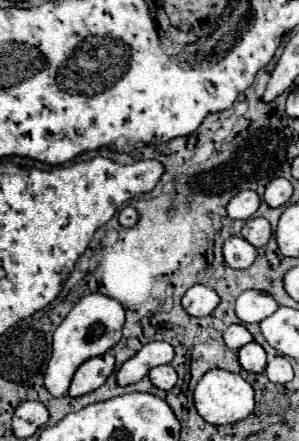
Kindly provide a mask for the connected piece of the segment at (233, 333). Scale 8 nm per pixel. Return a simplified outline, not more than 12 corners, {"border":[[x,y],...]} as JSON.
{"border":[[229,325],[223,331],[225,345],[239,351],[253,341],[243,325]]}

